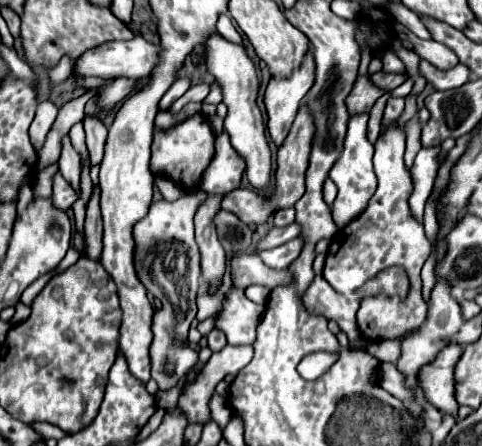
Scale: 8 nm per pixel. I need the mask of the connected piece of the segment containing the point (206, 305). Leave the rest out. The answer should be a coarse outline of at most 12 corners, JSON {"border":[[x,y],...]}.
{"border":[[226,254],[226,271],[222,286],[214,295],[197,298],[198,321],[213,315],[232,287],[230,259]]}

